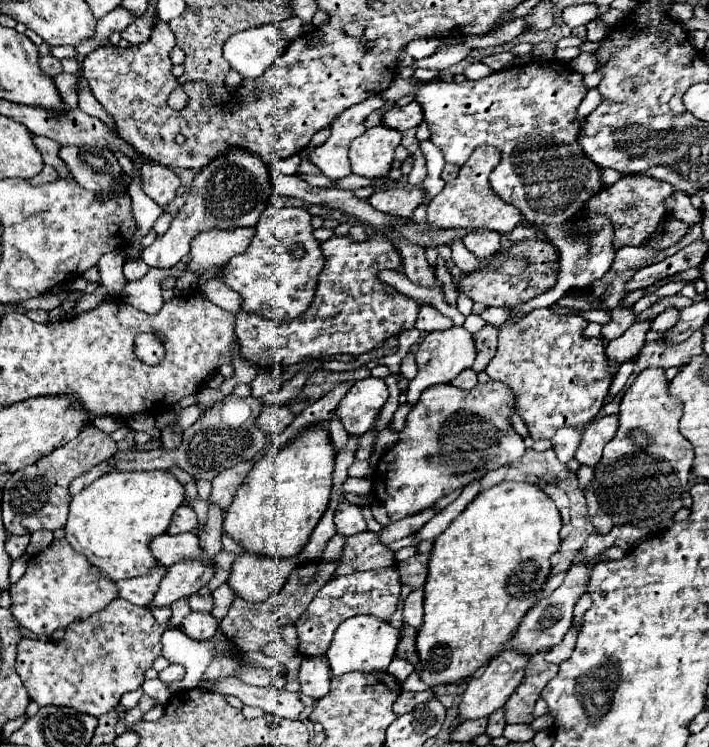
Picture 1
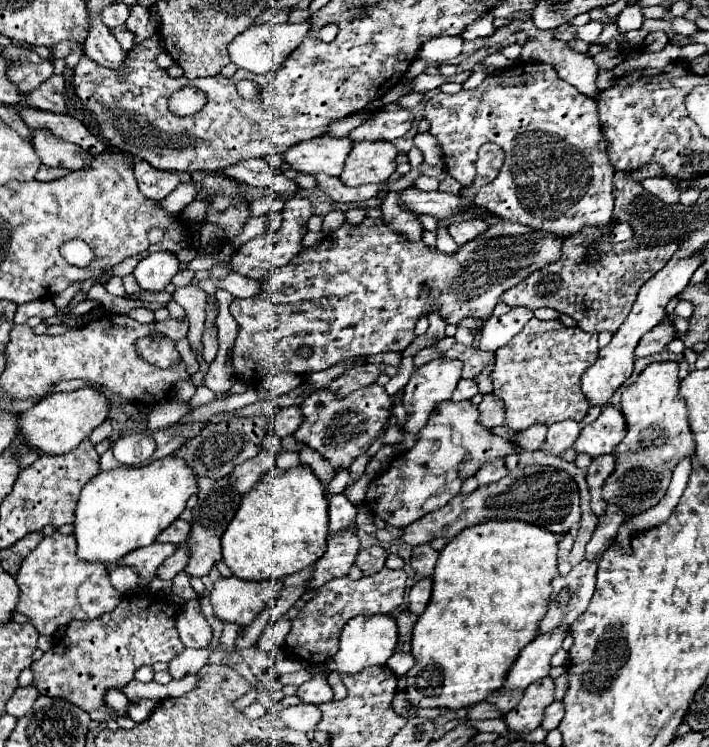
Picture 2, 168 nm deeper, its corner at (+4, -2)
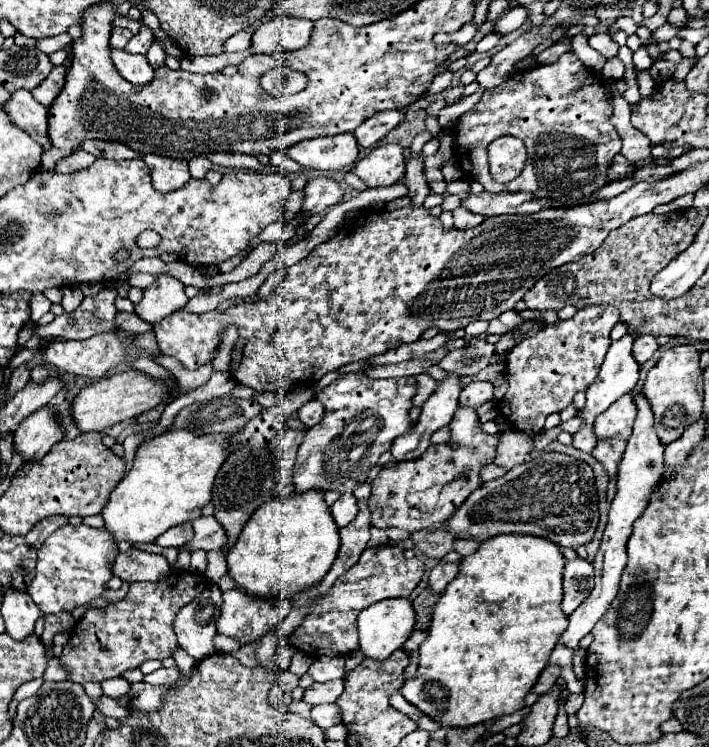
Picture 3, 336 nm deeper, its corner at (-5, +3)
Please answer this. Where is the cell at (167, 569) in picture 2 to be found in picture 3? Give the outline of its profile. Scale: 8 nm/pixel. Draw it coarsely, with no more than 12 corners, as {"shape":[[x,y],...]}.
{"shape":[[214,516],[192,522],[190,550],[218,550],[228,544]]}

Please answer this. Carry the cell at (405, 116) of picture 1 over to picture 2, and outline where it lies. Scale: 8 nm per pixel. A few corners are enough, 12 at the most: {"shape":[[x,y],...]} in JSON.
{"shape":[[409,109],[377,111],[349,133],[353,141],[403,137],[415,115]]}

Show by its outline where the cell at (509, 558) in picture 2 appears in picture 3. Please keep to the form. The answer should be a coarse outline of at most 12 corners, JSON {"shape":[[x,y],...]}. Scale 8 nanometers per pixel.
{"shape":[[560,546],[462,558],[400,690],[448,728],[518,712],[568,616]]}

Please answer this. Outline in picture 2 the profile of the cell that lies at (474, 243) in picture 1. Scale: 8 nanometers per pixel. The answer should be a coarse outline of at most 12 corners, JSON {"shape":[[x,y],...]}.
{"shape":[[483,219],[451,223],[449,235],[461,247],[483,235],[489,225]]}

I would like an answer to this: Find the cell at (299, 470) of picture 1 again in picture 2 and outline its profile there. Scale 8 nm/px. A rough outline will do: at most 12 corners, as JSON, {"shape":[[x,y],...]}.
{"shape":[[307,465],[263,475],[221,537],[241,579],[279,581],[325,551]]}

